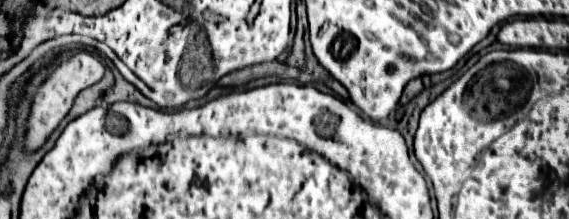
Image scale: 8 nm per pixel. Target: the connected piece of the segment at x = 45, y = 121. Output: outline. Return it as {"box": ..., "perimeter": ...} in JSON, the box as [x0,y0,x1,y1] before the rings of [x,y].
{"box":[26,51,106,151],"perimeter":[[[80,51],[80,53],[76,53],[72,59],[68,59],[66,63],[62,63],[62,65],[48,77],[48,81],[40,87],[40,91],[38,91],[36,97],[34,97],[32,113],[30,113],[30,117],[28,117],[26,149],[34,151],[34,149],[42,147],[44,141],[48,139],[48,135],[58,127],[58,123],[60,123],[60,121],[66,117],[66,113],[70,111],[70,107],[72,107],[76,95],[78,95],[82,89],[86,89],[86,87],[98,83],[98,81],[104,77],[104,73],[106,73],[106,67],[104,67],[96,57],[92,57],[92,55],[86,53],[86,51]]]}

